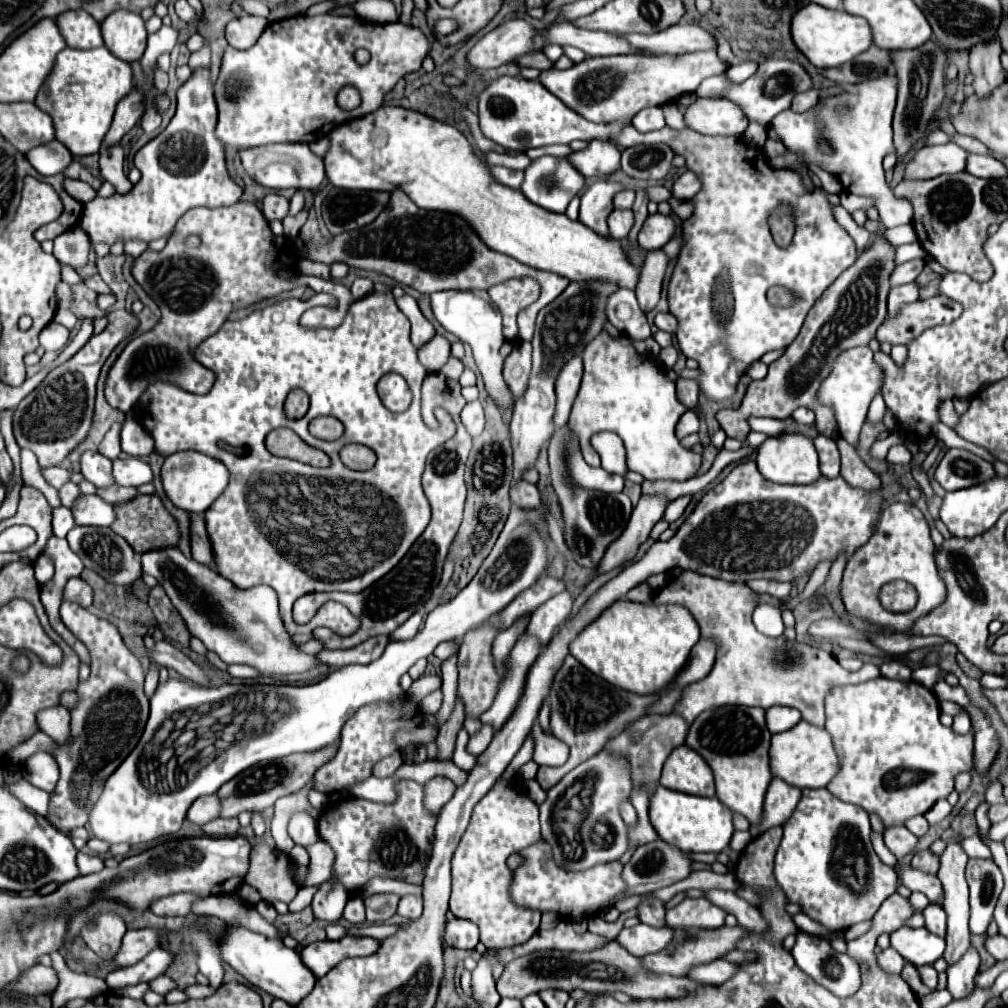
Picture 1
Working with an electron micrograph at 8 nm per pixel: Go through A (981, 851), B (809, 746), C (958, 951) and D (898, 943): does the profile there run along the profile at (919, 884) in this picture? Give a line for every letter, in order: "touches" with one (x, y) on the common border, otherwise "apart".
A: apart
B: apart
C: touches (940, 884)
D: apart

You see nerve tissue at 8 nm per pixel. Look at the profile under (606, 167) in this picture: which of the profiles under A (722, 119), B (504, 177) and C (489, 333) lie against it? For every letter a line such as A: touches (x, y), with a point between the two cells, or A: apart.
A: apart
B: apart
C: apart

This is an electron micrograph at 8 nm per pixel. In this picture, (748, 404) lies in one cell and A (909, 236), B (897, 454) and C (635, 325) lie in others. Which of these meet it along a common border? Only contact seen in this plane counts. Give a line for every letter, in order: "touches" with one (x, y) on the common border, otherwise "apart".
A: touches (888, 241)
B: apart
C: apart

